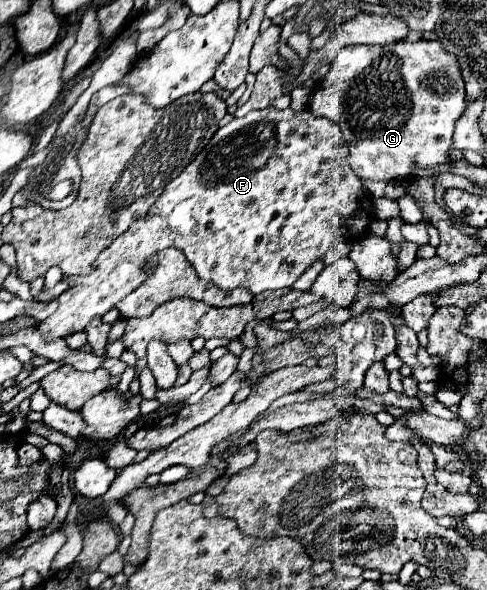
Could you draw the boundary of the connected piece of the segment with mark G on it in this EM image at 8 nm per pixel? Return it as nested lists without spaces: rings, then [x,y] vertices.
[[[403,40],[385,46],[345,46],[331,62],[329,74],[319,90],[315,90],[306,109],[315,116],[333,120],[343,138],[355,138],[355,166],[351,166],[351,170],[359,178],[395,182],[397,178],[413,174],[413,164],[429,170],[435,164],[451,162],[447,150],[451,148],[455,122],[465,112],[465,84],[457,58],[447,54],[435,40]]]

